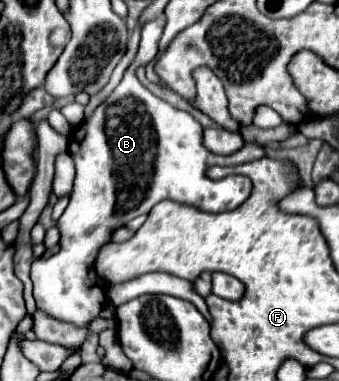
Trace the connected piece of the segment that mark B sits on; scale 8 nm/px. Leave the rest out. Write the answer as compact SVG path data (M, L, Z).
M164 16L144 24L138 54L124 72L122 82L88 120L72 130L68 138L68 152L76 166L76 178L70 204L58 220L62 250L52 258L34 260L30 278L34 284L36 308L58 322L66 322L76 328L84 328L106 304L108 286L98 278L94 260L96 250L110 242L112 230L140 214L148 214L152 206L162 200L174 200L214 214L234 210L248 198L250 180L246 176L212 180L206 174L208 168L214 164L246 164L264 156L262 148L250 142L228 156L208 152L202 146L202 126L194 116L156 98L138 82L134 70L154 60L164 26Z

